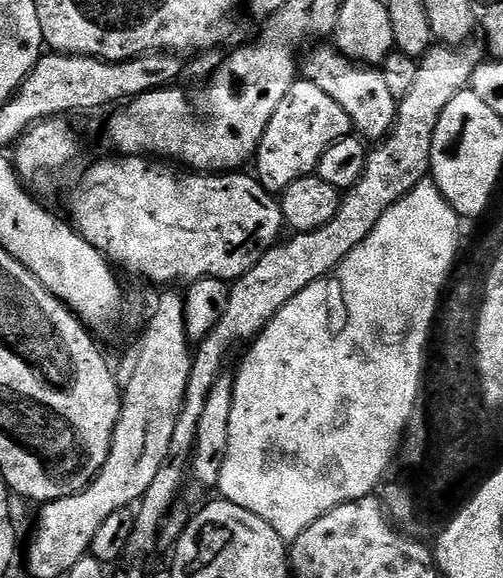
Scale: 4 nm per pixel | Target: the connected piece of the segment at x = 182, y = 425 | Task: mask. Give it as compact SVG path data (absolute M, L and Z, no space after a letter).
M468 40L457 46L435 44L418 59L417 81L409 96L398 99L399 110L395 113L394 128L376 145L379 146L376 150L374 147L368 153L361 180L357 180L355 187L342 195L337 216L329 224L313 232L295 234L287 243L284 241L272 246L265 256L261 256L261 260L257 260L257 264L253 264L253 268L249 268L249 272L245 272L245 276L230 283L225 314L194 351L189 388L185 388L185 400L177 420L177 429L173 432L173 444L169 444L169 456L165 456L165 464L161 464L153 484L149 484L149 492L145 492L145 496L137 503L135 527L127 545L132 555L151 554L155 545L160 545L163 524L176 507L175 497L183 486L183 477L186 479L189 474L197 424L201 421L205 400L209 400L213 384L217 384L217 380L225 373L223 361L227 353L242 342L247 344L258 338L273 316L277 316L277 312L281 312L281 308L285 308L285 304L289 304L297 292L305 292L309 284L332 274L345 260L345 256L349 256L349 252L353 252L353 248L357 248L357 244L361 244L365 236L373 232L377 220L381 220L381 216L385 216L385 212L389 212L397 200L404 198L430 175L433 132L437 128L437 120L441 120L441 112L445 112L449 100L470 87L475 69L485 61L484 43L475 41Z

